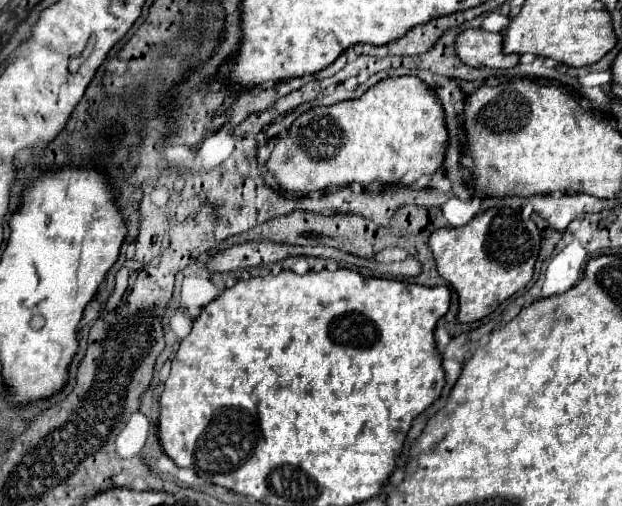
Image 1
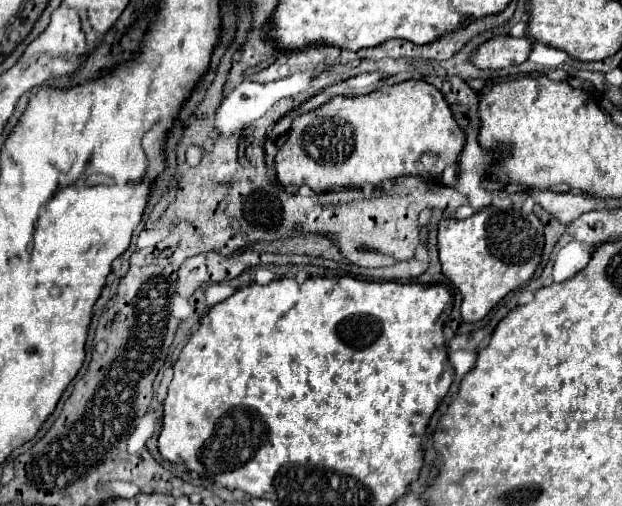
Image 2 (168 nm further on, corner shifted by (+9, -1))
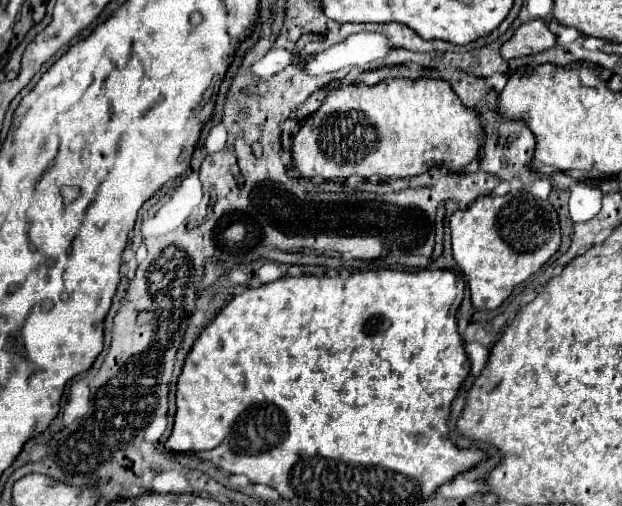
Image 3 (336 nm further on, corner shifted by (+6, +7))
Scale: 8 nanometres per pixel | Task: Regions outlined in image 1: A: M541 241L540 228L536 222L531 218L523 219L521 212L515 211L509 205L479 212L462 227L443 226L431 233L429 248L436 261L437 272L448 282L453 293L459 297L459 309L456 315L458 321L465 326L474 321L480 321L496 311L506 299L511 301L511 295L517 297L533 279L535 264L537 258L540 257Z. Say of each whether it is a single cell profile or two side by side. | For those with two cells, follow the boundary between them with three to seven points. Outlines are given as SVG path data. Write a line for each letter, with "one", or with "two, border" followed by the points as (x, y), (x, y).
A: one

